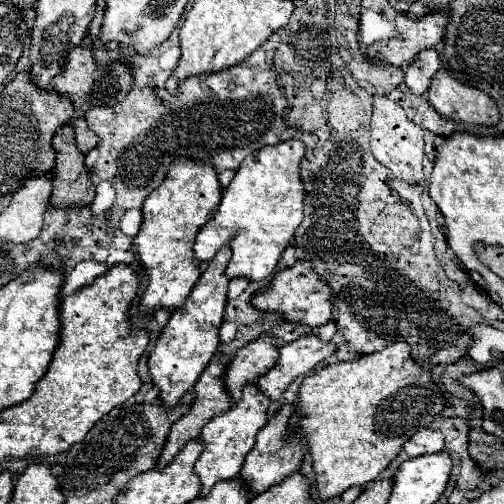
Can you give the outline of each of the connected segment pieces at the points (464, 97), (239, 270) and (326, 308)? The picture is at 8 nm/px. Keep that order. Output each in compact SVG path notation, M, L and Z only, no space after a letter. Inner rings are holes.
M438 70L438 74L432 78L428 100L442 116L472 124L498 124L496 102L486 92L462 84L446 70Z
M286 140L274 146L264 146L246 156L230 186L226 188L214 218L202 226L196 236L194 254L206 264L224 244L230 244L232 258L226 270L228 278L264 280L268 278L286 246L294 240L294 232L304 214L304 184L300 180L300 162L304 158L304 144L300 140Z
M296 260L294 266L288 266L280 272L276 272L274 278L270 280L270 286L264 292L254 294L252 306L256 306L258 310L264 310L264 312L284 314L284 318L290 322L300 322L310 328L316 328L316 326L322 326L328 320L332 320L332 290L322 280L322 276L312 270L310 262Z

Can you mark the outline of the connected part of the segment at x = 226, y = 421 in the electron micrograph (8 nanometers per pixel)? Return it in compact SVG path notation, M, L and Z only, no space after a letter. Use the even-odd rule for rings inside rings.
M248 382L242 390L242 400L236 402L224 416L214 416L204 428L200 438L204 440L204 452L198 458L194 470L202 480L202 492L200 496L206 496L216 482L220 480L230 480L236 478L240 474L240 468L244 464L246 454L252 450L254 446L254 438L256 432L266 426L268 422L268 406L270 400L266 394L260 392L260 386L256 382Z

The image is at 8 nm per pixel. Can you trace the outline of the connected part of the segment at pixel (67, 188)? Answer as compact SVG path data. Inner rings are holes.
M72 124L60 126L52 146L56 150L52 206L82 206L94 200L94 184L86 170L86 156L76 148Z

